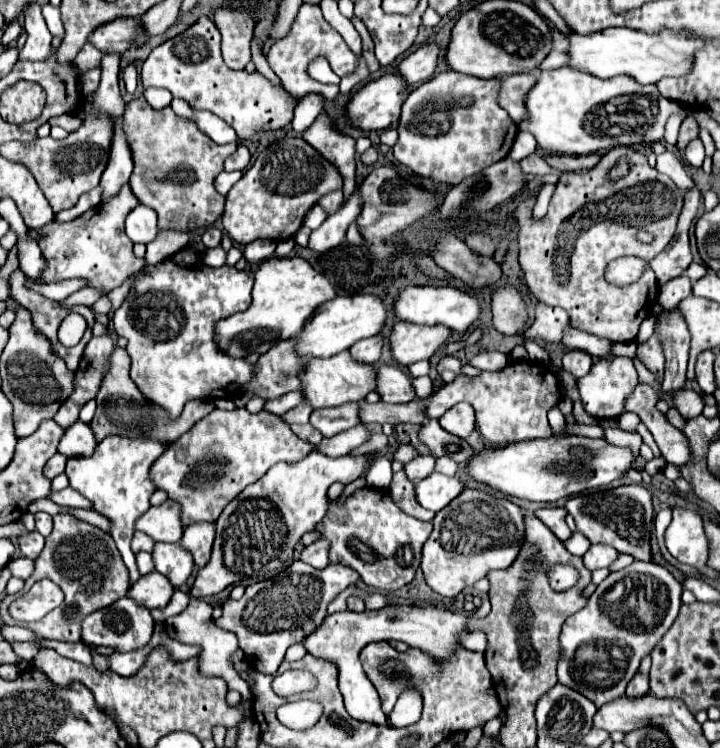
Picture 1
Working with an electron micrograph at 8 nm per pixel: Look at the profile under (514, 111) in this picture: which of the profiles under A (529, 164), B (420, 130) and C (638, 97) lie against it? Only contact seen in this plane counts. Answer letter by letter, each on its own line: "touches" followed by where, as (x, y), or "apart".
A: apart
B: touches (502, 106)
C: touches (525, 99)

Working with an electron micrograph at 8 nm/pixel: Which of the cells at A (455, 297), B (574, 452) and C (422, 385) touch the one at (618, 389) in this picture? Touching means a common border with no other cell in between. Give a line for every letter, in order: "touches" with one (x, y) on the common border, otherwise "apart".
A: apart
B: apart
C: apart

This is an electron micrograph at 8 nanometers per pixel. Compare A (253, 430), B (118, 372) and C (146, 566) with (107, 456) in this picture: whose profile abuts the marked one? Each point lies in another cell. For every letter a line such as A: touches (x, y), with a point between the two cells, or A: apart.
A: touches (152, 466)
B: touches (134, 438)
C: touches (136, 565)

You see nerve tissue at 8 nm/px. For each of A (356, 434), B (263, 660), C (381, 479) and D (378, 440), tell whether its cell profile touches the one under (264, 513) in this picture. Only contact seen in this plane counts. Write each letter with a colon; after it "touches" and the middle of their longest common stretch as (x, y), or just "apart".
A: touches (329, 455)
B: touches (270, 576)
C: touches (367, 465)
D: touches (359, 455)

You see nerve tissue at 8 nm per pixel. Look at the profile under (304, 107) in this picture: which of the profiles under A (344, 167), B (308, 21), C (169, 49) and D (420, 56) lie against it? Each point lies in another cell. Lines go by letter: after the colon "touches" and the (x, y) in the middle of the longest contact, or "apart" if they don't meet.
A: touches (311, 123)
B: touches (308, 92)
C: touches (293, 113)
D: apart

